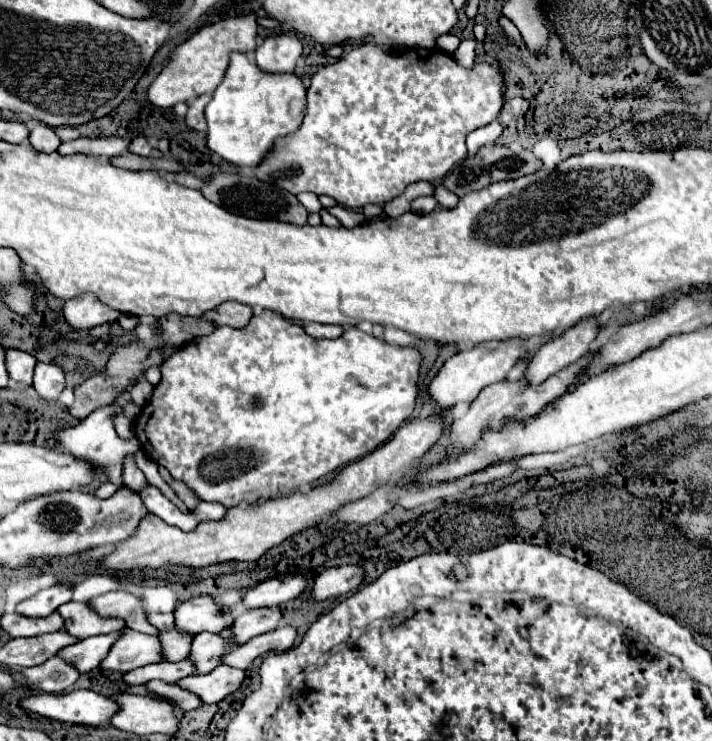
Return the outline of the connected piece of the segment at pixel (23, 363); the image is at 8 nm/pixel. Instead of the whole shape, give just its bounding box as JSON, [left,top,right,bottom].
[7,348,37,384]

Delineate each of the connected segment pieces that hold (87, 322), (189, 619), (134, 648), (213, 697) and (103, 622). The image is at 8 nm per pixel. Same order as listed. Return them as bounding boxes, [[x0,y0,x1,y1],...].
[[63,294,121,330],[175,596,233,632],[101,628,163,672],[179,664,245,704],[57,602,125,640]]

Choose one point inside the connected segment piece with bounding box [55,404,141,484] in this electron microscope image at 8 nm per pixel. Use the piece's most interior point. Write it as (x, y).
(94, 438)

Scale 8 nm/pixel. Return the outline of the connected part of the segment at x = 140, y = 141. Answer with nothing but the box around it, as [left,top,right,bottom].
[129,136,159,156]

